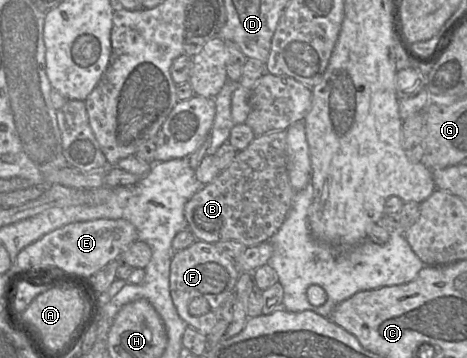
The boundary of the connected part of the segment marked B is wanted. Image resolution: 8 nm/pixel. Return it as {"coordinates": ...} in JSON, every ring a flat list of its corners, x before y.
{"coordinates":[[273,131,255,137,211,183,201,186,186,203,184,216,197,240,212,244,235,240,251,247,269,241,279,230,291,209,295,193,287,169,287,132]]}

